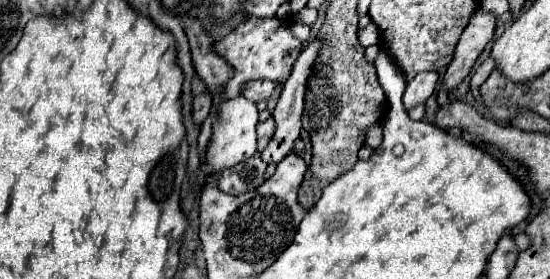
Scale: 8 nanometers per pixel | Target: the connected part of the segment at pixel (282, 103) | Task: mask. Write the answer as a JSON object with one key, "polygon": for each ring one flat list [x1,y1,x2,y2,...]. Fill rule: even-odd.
{"polygon":[[312,41,298,57,298,61,294,63,294,69,292,69,292,75,288,77,288,81,284,83,284,89,282,89,282,95,278,99,278,105,276,109,272,111,272,117,276,121,276,131,268,143,268,147,260,153,262,161,264,163,280,163,282,157,286,157,288,153,292,153,292,147,294,147,294,141,298,139,300,135,300,129,302,129,302,109,304,109,304,93,306,93,306,81,308,81,308,75,310,75,310,69,312,69,312,63,314,59,318,57,318,41]]}

